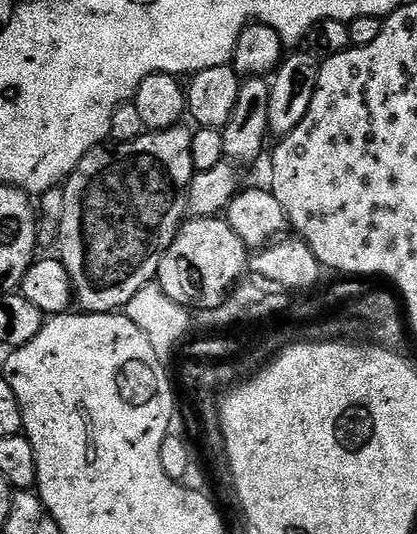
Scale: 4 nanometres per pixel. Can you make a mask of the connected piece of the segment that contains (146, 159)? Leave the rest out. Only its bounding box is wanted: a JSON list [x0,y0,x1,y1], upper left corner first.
[58,125,197,315]

